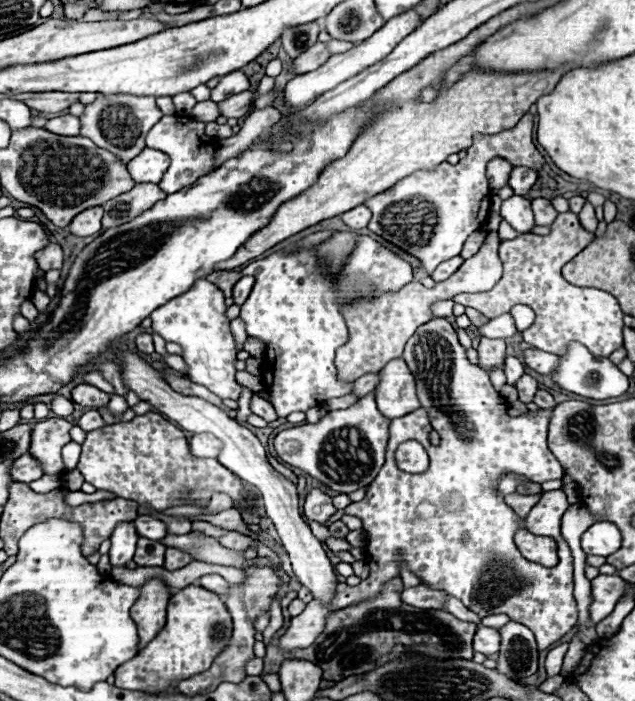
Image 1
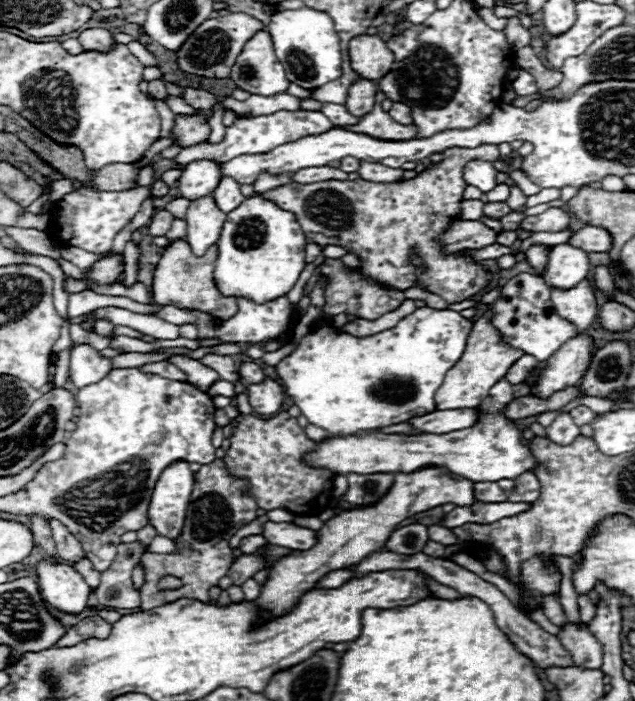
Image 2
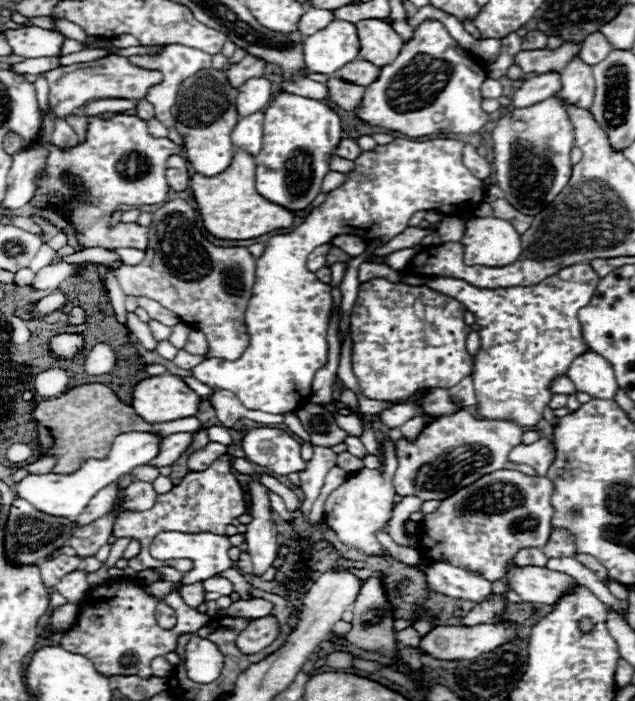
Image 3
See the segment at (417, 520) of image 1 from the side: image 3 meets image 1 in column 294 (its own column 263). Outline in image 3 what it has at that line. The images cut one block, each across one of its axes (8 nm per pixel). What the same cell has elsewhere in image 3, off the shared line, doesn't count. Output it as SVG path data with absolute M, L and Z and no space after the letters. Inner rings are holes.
M262 616L262 618L252 618L246 626L244 632L236 638L238 648L244 654L256 654L270 646L280 632L280 624L274 616Z

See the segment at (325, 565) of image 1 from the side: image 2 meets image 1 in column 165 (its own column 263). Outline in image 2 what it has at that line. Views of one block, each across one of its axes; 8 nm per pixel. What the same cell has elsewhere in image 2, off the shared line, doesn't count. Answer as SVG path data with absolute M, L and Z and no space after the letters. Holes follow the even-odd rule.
M264 378L264 382L256 386L248 386L248 398L254 406L254 414L258 416L272 416L280 410L284 402L284 388L274 378Z

